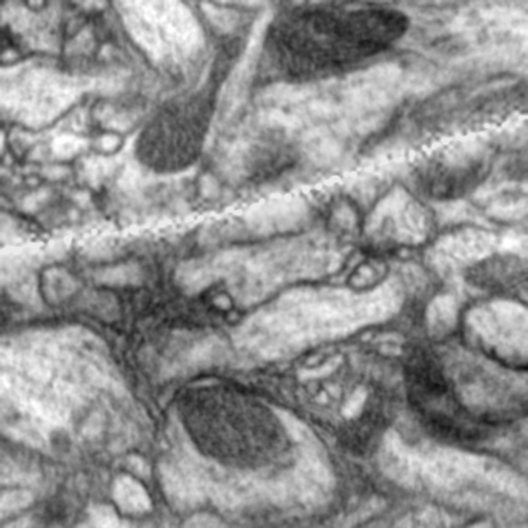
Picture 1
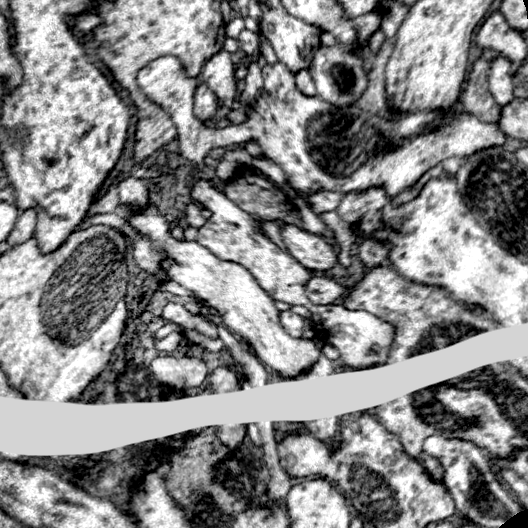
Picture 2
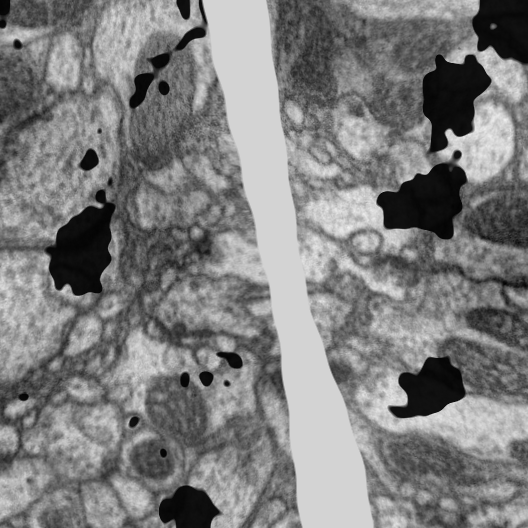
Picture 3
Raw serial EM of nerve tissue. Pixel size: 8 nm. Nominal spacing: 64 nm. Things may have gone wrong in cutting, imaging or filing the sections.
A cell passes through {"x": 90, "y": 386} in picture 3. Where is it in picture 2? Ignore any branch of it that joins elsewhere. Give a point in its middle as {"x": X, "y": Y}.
{"x": 247, "y": 42}

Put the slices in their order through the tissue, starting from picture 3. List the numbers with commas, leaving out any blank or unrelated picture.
3, 2, 1

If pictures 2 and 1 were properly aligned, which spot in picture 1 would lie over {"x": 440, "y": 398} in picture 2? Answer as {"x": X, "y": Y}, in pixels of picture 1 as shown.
{"x": 450, "y": 166}

